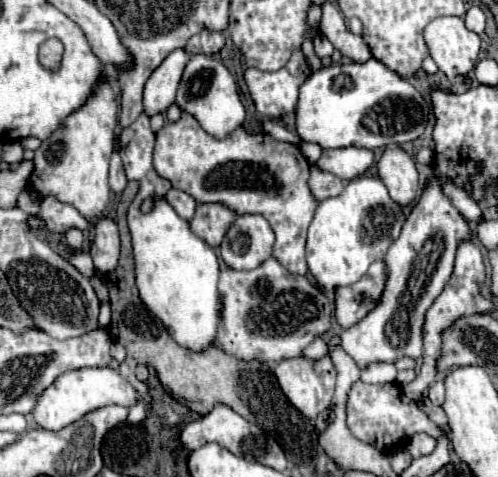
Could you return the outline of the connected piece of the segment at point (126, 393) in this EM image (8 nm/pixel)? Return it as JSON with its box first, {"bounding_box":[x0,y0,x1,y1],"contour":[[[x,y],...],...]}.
{"bounding_box":[32,368,138,430],"contour":[[[82,368],[82,370],[72,370],[62,374],[50,388],[46,388],[32,414],[40,428],[62,430],[72,422],[78,422],[88,412],[110,404],[132,408],[138,404],[138,392],[126,378],[122,378],[112,368]]]}

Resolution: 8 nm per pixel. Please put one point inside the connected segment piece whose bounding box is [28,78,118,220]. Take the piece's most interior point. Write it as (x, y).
(72, 165)

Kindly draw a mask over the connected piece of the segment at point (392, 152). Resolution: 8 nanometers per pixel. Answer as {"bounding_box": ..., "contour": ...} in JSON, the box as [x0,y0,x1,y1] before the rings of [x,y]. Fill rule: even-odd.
{"bounding_box":[378,148,418,206],"contour":[[[386,148],[380,162],[378,174],[390,192],[390,198],[400,206],[408,206],[418,196],[418,172],[414,158],[400,148]]]}

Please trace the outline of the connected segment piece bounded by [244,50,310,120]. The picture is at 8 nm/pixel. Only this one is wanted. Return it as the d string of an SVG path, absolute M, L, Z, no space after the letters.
M296 50L290 58L290 62L280 68L278 72L262 72L258 68L248 68L244 78L246 78L246 84L248 84L248 90L250 90L250 96L256 104L256 110L266 116L266 118L272 118L272 120L278 120L286 114L294 114L296 110L296 104L298 104L298 90L302 86L302 82L310 76L310 66L302 54L302 50Z

